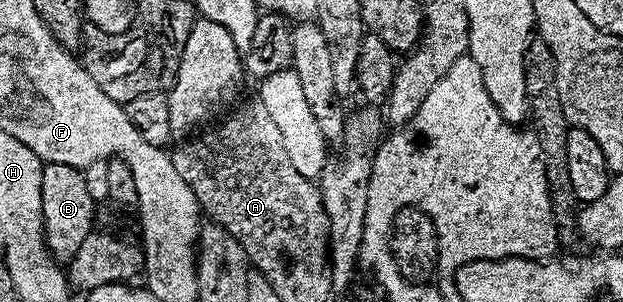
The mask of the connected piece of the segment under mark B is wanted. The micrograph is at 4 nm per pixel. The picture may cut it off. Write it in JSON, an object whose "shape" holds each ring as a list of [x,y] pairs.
{"shape":[[[46,164],[42,172],[43,230],[46,233],[46,246],[59,261],[69,262],[95,227],[96,201],[92,194],[88,194],[88,182],[79,169],[67,164]]]}

